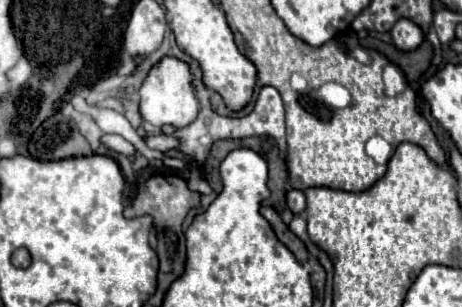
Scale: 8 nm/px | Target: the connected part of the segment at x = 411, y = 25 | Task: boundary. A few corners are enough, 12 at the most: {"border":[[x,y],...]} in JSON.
{"border":[[410,19],[390,29],[394,45],[414,51],[424,41],[422,29]]}

